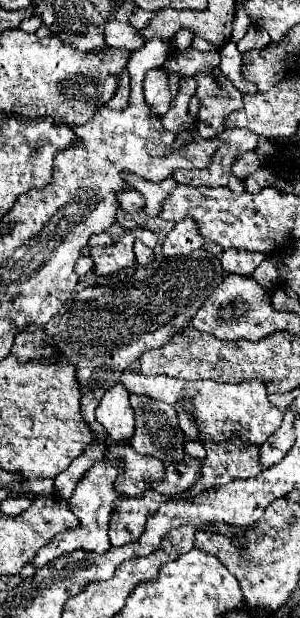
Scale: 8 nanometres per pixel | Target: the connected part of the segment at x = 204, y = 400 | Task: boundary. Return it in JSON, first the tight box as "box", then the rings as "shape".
{"box":[121,372,283,446],"shape":[[[125,372],[121,376],[121,384],[129,392],[137,395],[146,395],[161,402],[167,402],[171,406],[179,404],[191,404],[193,418],[197,420],[199,436],[195,442],[227,442],[233,438],[239,438],[247,446],[261,446],[277,426],[281,426],[283,412],[277,410],[269,402],[269,392],[265,388],[265,382],[261,380],[247,380],[241,384],[223,384],[213,380],[197,380],[197,382],[185,382],[179,378],[165,378],[165,376],[143,376],[135,372]]]}

